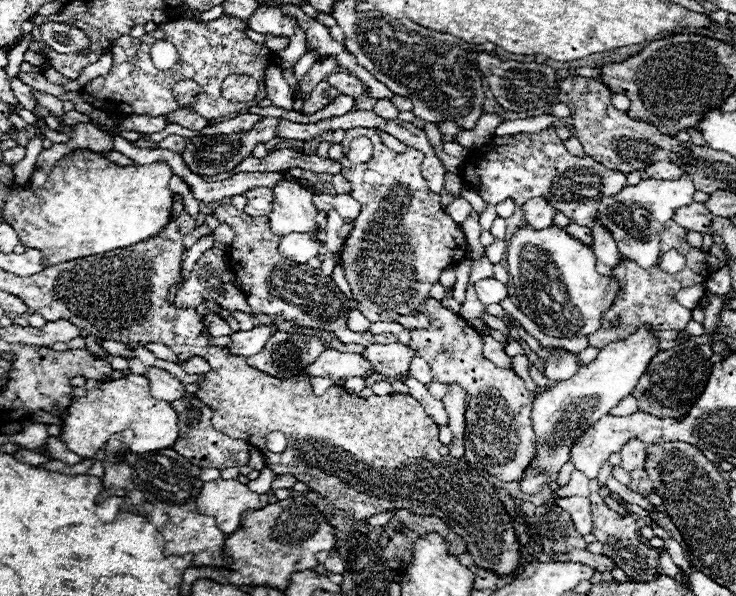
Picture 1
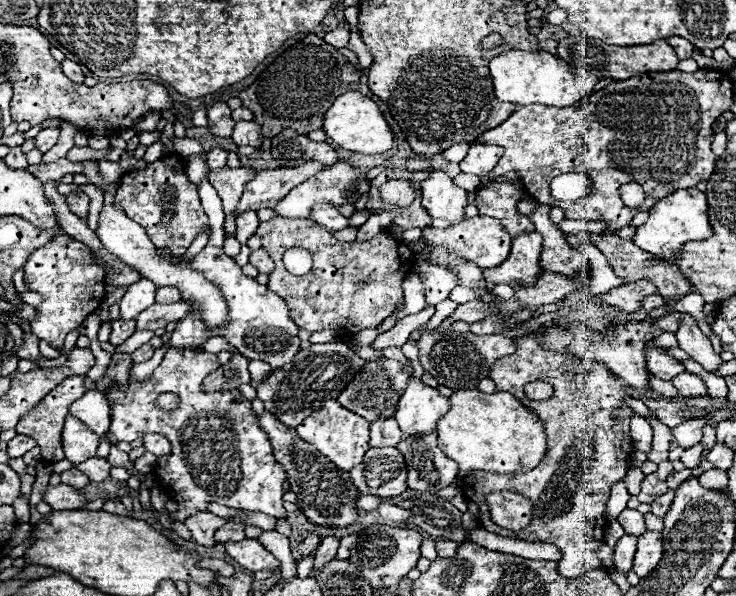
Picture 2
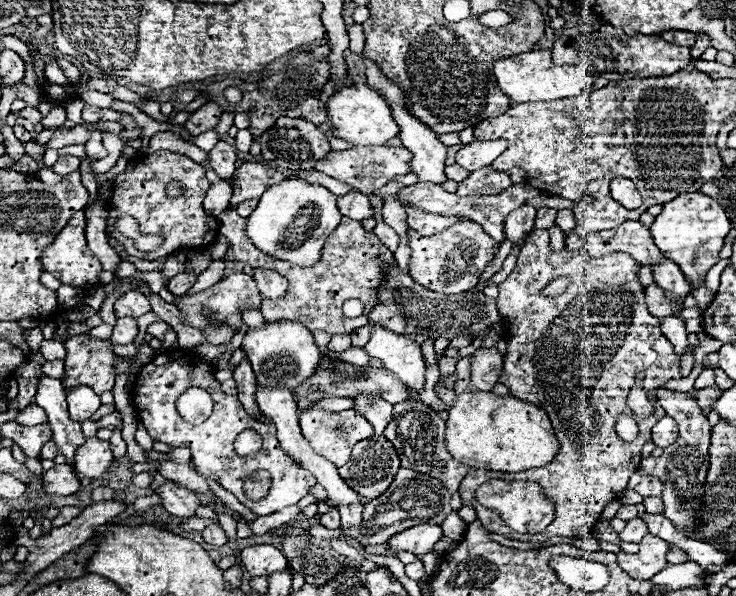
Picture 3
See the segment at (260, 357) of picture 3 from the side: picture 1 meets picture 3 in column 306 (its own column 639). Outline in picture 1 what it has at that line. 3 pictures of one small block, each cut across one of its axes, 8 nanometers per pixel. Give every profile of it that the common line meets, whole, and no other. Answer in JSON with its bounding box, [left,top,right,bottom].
[520,328,658,496]

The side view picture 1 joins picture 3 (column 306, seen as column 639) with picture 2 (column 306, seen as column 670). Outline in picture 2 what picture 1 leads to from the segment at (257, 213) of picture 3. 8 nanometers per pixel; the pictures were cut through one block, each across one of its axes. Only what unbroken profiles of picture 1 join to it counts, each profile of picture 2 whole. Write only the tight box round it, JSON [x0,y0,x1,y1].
[274,162,372,218]

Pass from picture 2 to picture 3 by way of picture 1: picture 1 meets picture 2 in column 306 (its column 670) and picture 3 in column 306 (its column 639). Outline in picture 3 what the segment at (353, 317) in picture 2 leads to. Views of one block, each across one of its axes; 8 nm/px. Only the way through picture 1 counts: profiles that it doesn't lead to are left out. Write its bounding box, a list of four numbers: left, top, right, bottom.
[220,210,394,334]

